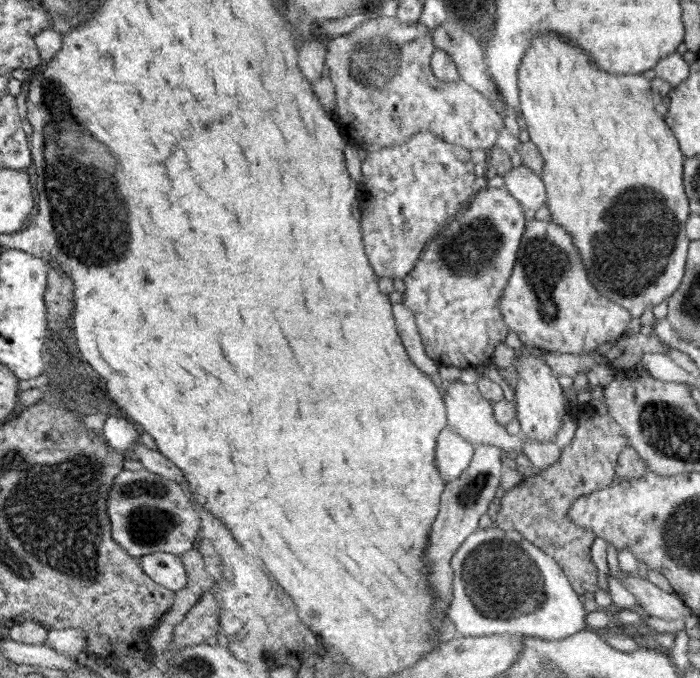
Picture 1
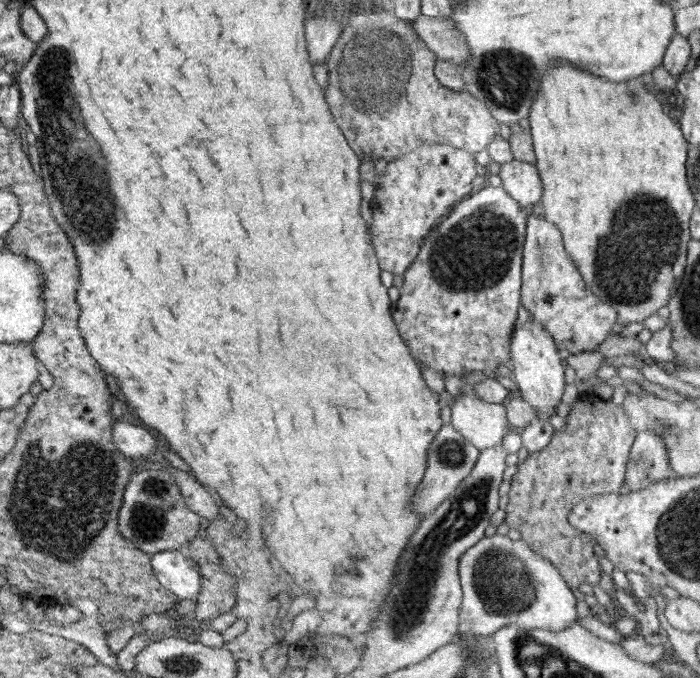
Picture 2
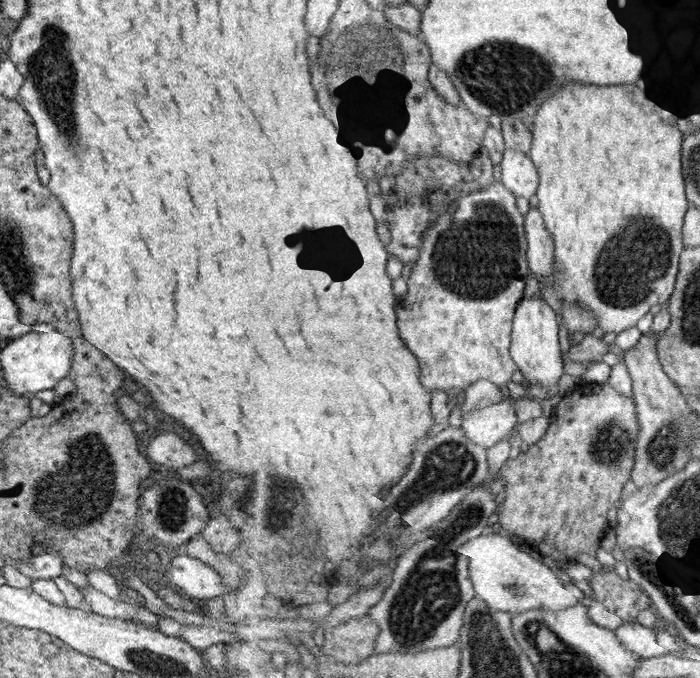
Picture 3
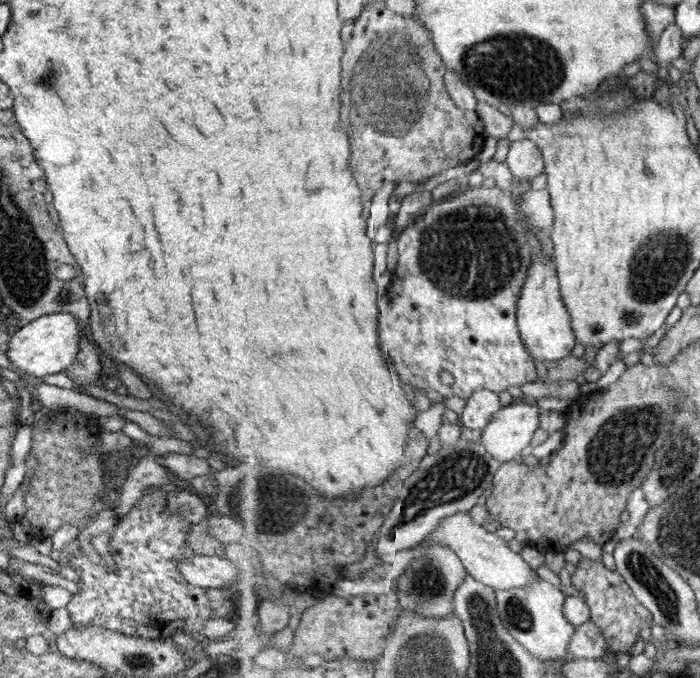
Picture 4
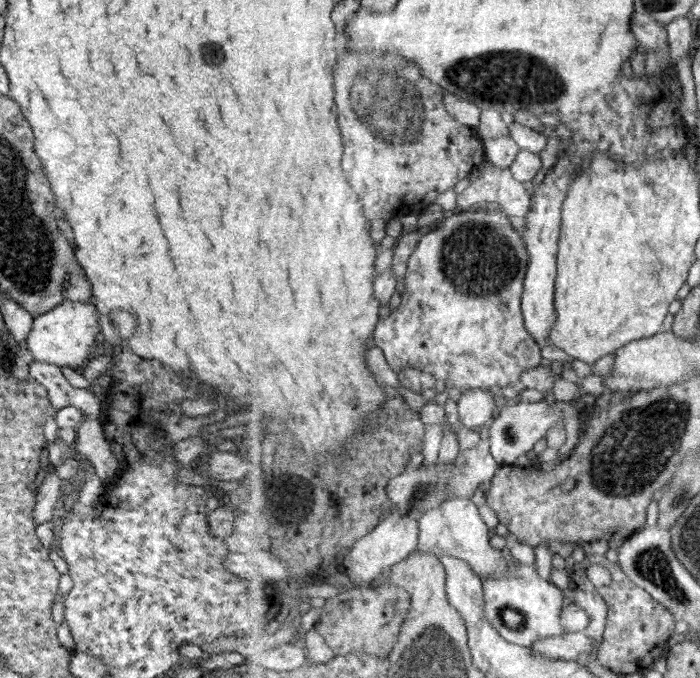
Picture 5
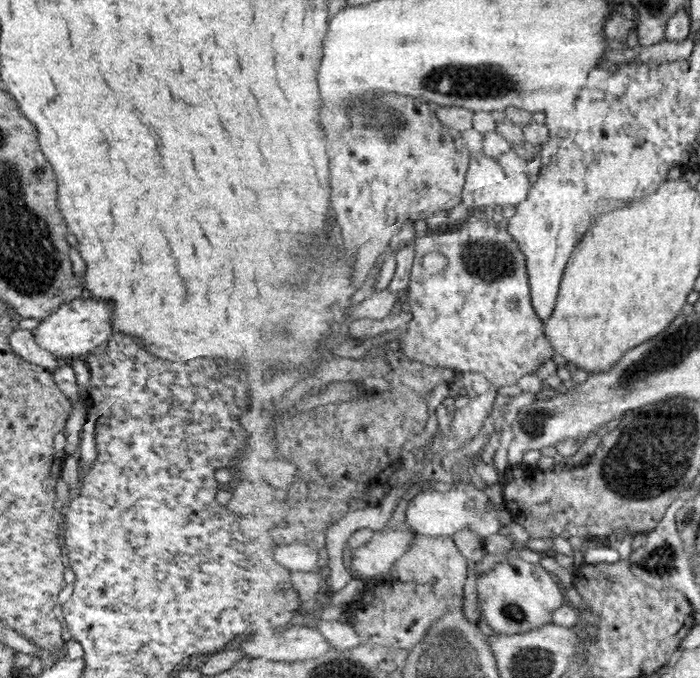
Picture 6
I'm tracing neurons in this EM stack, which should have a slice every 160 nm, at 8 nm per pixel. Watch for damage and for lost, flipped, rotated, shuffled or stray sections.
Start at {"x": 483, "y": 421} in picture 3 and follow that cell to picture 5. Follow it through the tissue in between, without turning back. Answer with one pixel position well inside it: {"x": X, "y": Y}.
{"x": 518, "y": 428}

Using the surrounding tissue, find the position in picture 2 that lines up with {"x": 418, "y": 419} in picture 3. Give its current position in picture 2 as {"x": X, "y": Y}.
{"x": 416, "y": 417}

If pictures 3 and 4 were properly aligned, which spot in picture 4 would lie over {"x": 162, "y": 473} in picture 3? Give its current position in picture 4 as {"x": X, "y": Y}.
{"x": 152, "y": 474}

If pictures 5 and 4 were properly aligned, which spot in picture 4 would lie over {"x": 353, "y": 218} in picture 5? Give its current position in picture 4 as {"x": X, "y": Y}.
{"x": 346, "y": 220}

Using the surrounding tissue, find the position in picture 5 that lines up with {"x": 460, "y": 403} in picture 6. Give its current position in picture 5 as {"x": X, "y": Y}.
{"x": 453, "y": 408}

